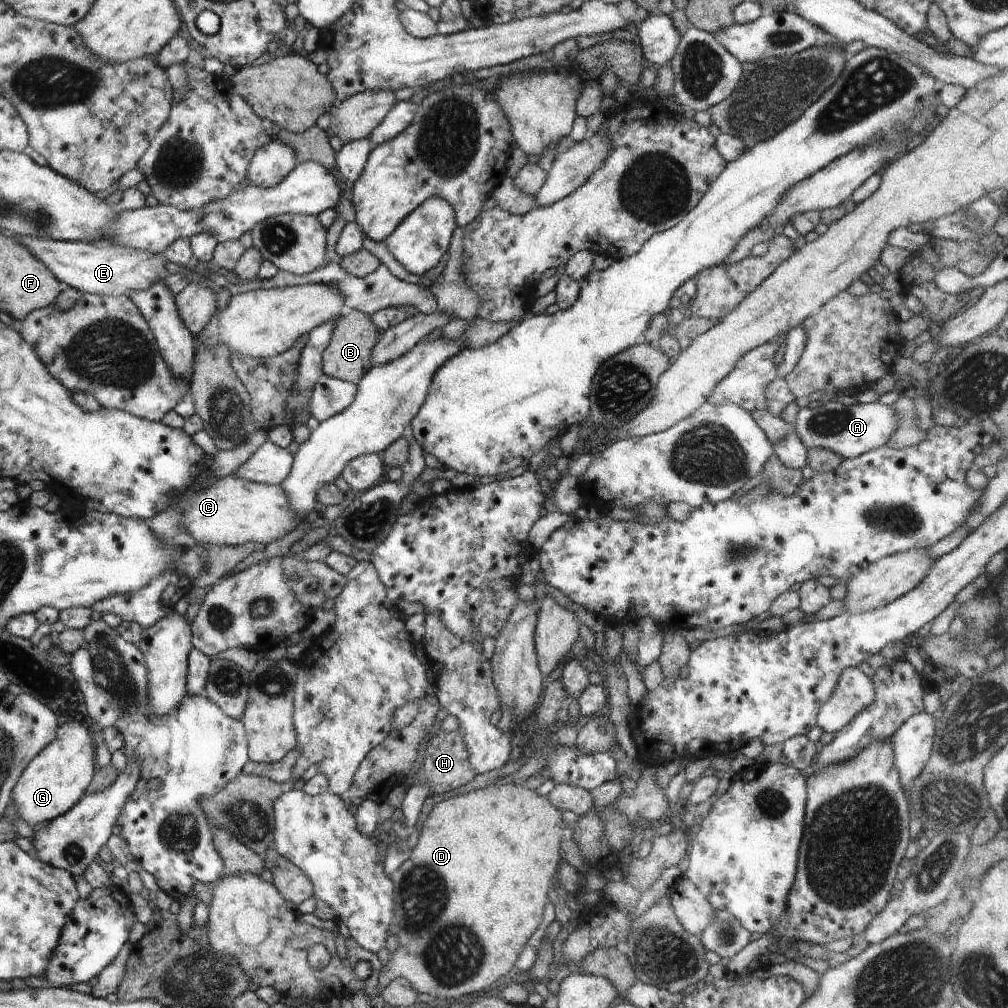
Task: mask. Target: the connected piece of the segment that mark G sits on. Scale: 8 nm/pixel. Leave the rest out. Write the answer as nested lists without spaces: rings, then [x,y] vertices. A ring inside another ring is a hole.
[[[62,721],[58,736],[24,769],[12,788],[12,802],[22,822],[33,829],[70,812],[85,795],[86,786],[94,778],[94,748],[86,728],[76,721]]]

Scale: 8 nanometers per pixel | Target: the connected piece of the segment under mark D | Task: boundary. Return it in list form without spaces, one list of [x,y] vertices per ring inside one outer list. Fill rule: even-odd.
[[[488,782],[484,788],[459,794],[435,804],[423,823],[418,843],[413,848],[412,855],[391,875],[395,894],[395,920],[392,921],[390,934],[392,934],[392,938],[396,938],[396,942],[399,942],[400,950],[393,952],[388,964],[382,967],[380,976],[378,976],[379,994],[392,980],[400,977],[408,981],[418,993],[428,994],[433,998],[458,1000],[460,996],[480,992],[483,988],[488,988],[490,984],[494,984],[496,980],[506,976],[516,966],[518,954],[524,950],[526,942],[538,930],[538,926],[542,922],[544,908],[549,903],[549,889],[556,883],[559,862],[562,860],[562,854],[559,850],[560,838],[563,828],[567,826],[562,820],[562,813],[560,809],[552,806],[546,796],[538,794],[536,790],[528,788],[524,783],[498,785]]]

